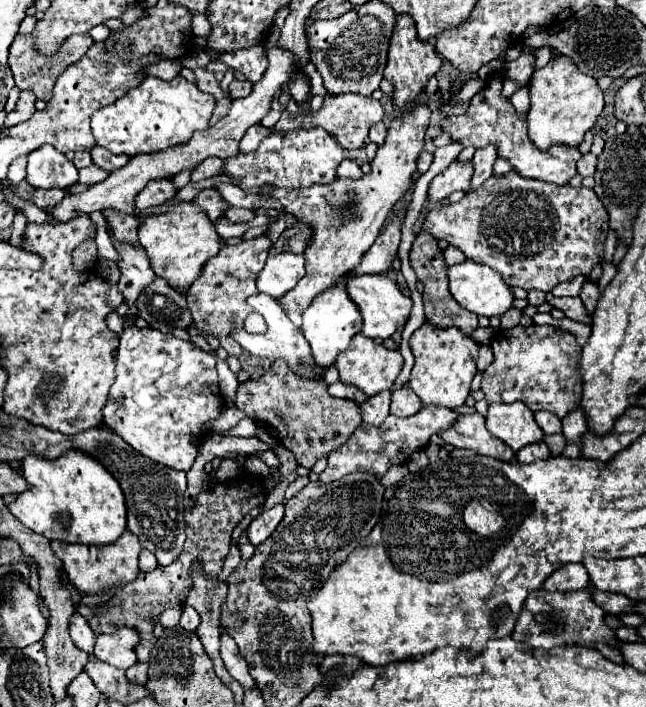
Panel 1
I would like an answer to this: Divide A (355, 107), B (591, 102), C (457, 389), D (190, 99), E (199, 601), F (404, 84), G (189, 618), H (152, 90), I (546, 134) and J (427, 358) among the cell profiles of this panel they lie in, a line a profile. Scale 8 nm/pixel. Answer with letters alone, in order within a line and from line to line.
A
B I
C J
D H
E
F
G

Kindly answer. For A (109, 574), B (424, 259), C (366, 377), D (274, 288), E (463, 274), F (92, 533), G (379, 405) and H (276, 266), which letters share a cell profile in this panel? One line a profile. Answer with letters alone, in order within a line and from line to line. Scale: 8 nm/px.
A
B
C
D H
E
F
G

